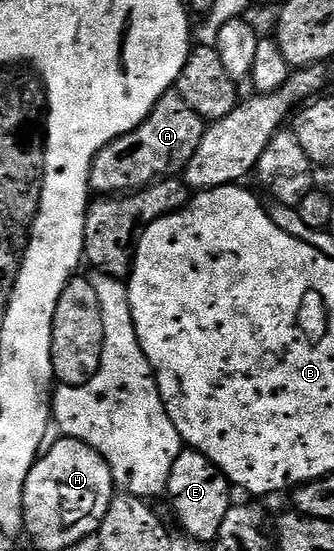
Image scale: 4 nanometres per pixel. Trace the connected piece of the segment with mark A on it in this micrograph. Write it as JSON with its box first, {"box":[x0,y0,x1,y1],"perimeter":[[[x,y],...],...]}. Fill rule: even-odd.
{"box":[90,91,207,195],"perimeter":[[[171,91],[161,97],[156,107],[132,131],[120,135],[98,152],[90,168],[90,188],[98,195],[126,195],[131,191],[146,188],[156,181],[181,174],[186,168],[188,159],[196,155],[200,139],[204,139],[207,122],[184,99]]]}

